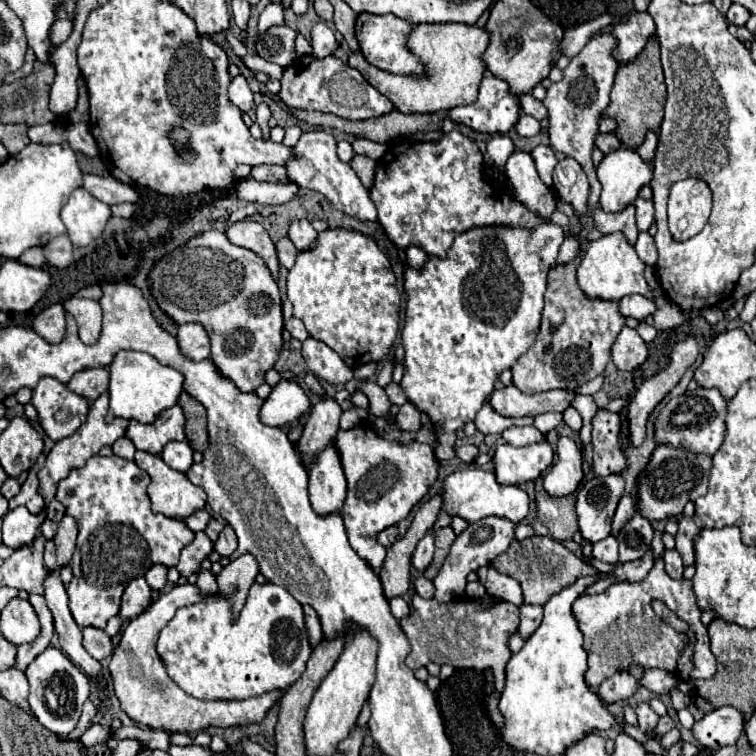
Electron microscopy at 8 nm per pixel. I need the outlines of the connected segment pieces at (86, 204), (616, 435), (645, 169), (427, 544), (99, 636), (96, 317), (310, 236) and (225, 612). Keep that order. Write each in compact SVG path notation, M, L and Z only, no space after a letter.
M82 187L76 189L62 207L60 219L66 225L66 235L74 247L86 247L100 237L112 211L106 203L88 195Z
M598 409L592 417L592 453L596 477L620 473L626 467L620 449L620 417L616 413Z
M620 147L608 153L596 169L602 185L600 207L606 213L624 211L652 179L652 167L634 149Z
M426 533L418 545L416 545L416 551L412 555L412 565L418 569L418 571L424 571L430 561L432 561L432 555L434 555L434 537L432 533Z
M84 627L82 629L82 645L84 649L98 661L106 659L110 653L112 653L112 643L110 643L110 637L102 631L102 629L96 629L96 627Z
M72 297L70 301L64 303L64 309L74 315L76 323L78 323L80 339L84 339L84 343L92 343L92 339L96 339L96 335L100 335L102 311L100 311L98 301Z
M302 219L302 221L294 221L294 223L290 225L288 237L290 237L290 241L294 243L294 247L296 247L298 251L308 251L308 249L314 249L314 247L316 247L316 237L318 237L318 233L316 233L314 227L310 225L310 221Z
M254 583L248 591L248 599L238 623L234 625L230 621L230 605L224 599L210 599L176 611L174 619L160 633L158 653L168 669L168 675L188 695L198 699L246 699L264 691L290 687L304 673L312 649L304 627L302 605L288 591L274 583Z

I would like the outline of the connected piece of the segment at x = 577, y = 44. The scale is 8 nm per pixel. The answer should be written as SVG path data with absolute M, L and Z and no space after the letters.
M604 14L590 23L584 23L584 25L578 25L578 27L572 27L564 33L562 41L560 41L560 53L566 55L566 57L574 57L582 51L582 47L588 43L590 35L602 31L605 27L612 24L613 19L609 14Z

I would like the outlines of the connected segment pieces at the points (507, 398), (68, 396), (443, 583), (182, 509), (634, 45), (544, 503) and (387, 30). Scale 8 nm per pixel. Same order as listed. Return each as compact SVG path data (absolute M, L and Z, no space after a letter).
M500 387L492 393L490 405L502 417L536 417L548 411L564 411L574 393L572 391L546 391L536 395L526 395L518 387Z
M44 377L32 391L32 405L38 411L42 429L52 441L72 435L88 415L88 401L54 377Z
M486 517L486 519L480 519L476 523L470 523L454 541L440 573L432 579L434 583L434 599L438 603L448 603L452 599L456 599L458 595L464 593L466 589L466 575L470 571L476 571L478 567L484 567L488 565L496 555L502 555L508 545L514 541L514 523L510 523L508 519L500 519L500 517Z
M136 451L134 463L150 475L150 485L148 485L148 491L146 493L148 493L148 497L152 501L152 511L154 513L162 513L162 515L172 517L172 519L184 519L184 517L192 515L192 511L198 511L198 509L204 509L206 507L204 489L192 485L184 473L170 469L162 461L160 455L148 455L144 451Z
M634 13L628 17L628 23L622 25L618 23L612 29L612 35L618 39L618 49L616 49L616 61L626 65L636 61L636 57L644 51L648 39L656 35L654 19L648 13Z
M536 479L536 505L538 505L538 521L548 527L552 533L552 539L556 541L568 541L578 531L578 519L576 519L577 494L580 489L568 497L550 497L544 487L542 479Z
M362 13L360 15L360 37L358 37L360 51L372 65L376 65L384 71L400 73L400 75L420 75L420 71L424 71L424 67L416 59L416 55L412 55L412 51L408 51L408 47L406 47L408 31L412 31L412 25L394 15Z

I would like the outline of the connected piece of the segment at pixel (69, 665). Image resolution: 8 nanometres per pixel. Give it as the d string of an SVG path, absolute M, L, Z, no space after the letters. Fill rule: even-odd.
M46 647L28 665L26 677L28 677L28 683L30 683L30 707L32 707L32 713L36 715L36 719L48 731L52 731L58 737L66 737L78 725L78 719L80 719L80 713L82 713L82 705L84 705L84 701L90 695L88 677L60 649L54 649L54 647ZM46 689L50 689L58 697L58 709L56 711L50 711L50 707L46 703L46 697L44 697Z

